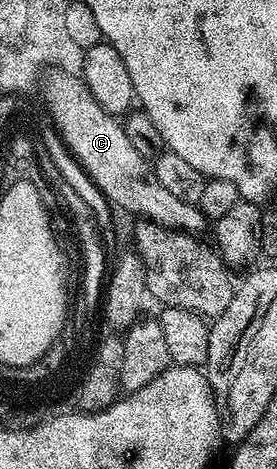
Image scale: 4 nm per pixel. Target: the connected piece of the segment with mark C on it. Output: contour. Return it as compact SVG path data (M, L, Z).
M87 90L74 97L67 107L55 113L54 123L60 129L66 146L82 162L90 178L104 192L112 196L124 207L133 208L142 218L152 220L163 228L173 228L175 232L200 234L206 225L206 217L199 207L190 202L182 202L175 194L170 194L162 182L158 182L156 169L138 150L134 150L130 138L126 138L123 123L111 116Z

